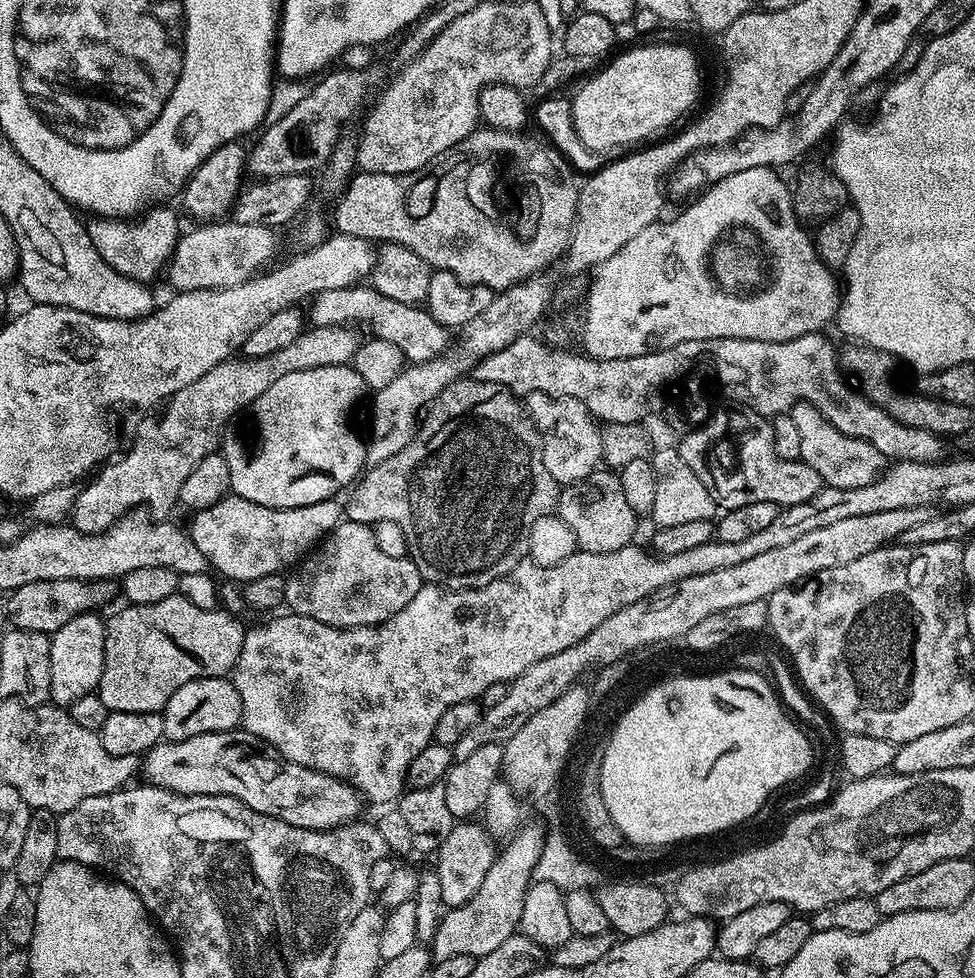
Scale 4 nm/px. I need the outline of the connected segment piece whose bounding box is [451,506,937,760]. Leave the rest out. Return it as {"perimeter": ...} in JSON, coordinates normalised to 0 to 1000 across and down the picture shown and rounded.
{"perimeter":[[[925,517],[922,521],[904,521],[901,526],[880,526],[880,530],[863,530],[859,534],[851,534],[851,538],[839,538],[839,542],[831,542],[827,546],[822,546],[819,550],[814,550],[814,554],[809,554],[807,558],[794,558],[794,562],[785,562],[782,566],[776,566],[773,571],[768,571],[766,575],[760,575],[758,579],[745,579],[745,583],[728,583],[728,587],[716,587],[708,591],[699,591],[694,597],[689,597],[686,601],[678,601],[670,609],[664,609],[662,613],[650,616],[622,632],[601,652],[597,652],[589,661],[576,665],[572,669],[564,669],[564,673],[556,673],[544,681],[534,691],[521,699],[519,714],[516,718],[511,718],[508,722],[496,724],[492,729],[492,736],[481,748],[474,751],[470,759],[464,762],[464,772],[468,777],[479,775],[483,770],[490,767],[490,763],[503,763],[504,761],[517,761],[552,726],[564,722],[568,714],[572,714],[582,703],[585,703],[600,690],[604,685],[612,681],[632,681],[640,677],[644,670],[652,667],[656,663],[667,662],[669,658],[692,656],[696,650],[702,650],[720,632],[728,632],[728,628],[741,628],[741,624],[753,624],[753,620],[761,620],[768,616],[787,615],[789,609],[794,607],[794,603],[802,603],[811,597],[819,597],[829,589],[839,587],[839,583],[855,583],[855,579],[868,579],[868,575],[880,575],[884,566],[892,566],[896,562],[914,557],[922,553],[929,542],[937,538],[943,538],[946,534],[954,534],[958,530],[961,520],[954,517]]]}

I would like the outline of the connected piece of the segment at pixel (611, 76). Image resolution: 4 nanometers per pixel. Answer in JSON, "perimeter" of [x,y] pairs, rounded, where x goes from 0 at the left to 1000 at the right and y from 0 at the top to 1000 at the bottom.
{"perimeter":[[[665,45],[662,49],[648,49],[645,53],[638,54],[629,65],[622,66],[612,78],[606,78],[607,77],[604,77],[602,81],[599,82],[604,81],[592,92],[591,98],[588,97],[586,99],[589,133],[593,137],[593,141],[595,141],[601,149],[605,149],[605,153],[624,155],[628,153],[631,147],[648,147],[644,149],[655,148],[657,145],[661,145],[655,145],[655,143],[661,143],[664,139],[669,139],[672,135],[677,135],[680,131],[687,130],[692,123],[699,122],[701,119],[713,108],[714,101],[718,98],[718,65],[714,62],[713,55],[710,54],[708,50],[701,49],[697,45]]]}

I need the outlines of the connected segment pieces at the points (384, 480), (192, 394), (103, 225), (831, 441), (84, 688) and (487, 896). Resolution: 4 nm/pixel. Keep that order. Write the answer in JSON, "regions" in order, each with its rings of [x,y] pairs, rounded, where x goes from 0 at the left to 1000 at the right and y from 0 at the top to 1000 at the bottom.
{"regions":[[[[473,387],[462,395],[457,395],[453,399],[453,403],[449,403],[449,407],[438,418],[433,433],[426,439],[421,456],[416,456],[416,460],[408,460],[408,464],[404,464],[404,468],[396,468],[392,473],[383,474],[376,480],[375,486],[364,496],[366,499],[365,504],[361,507],[361,512],[352,516],[351,524],[356,531],[368,536],[384,538],[388,534],[405,534],[407,538],[412,538],[412,546],[416,546],[418,555],[417,570],[425,575],[425,579],[429,579],[432,594],[465,603],[497,601],[503,595],[526,585],[535,576],[542,567],[544,538],[548,538],[548,534],[552,534],[552,530],[565,528],[571,522],[576,499],[565,487],[564,481],[560,481],[560,472],[556,468],[557,459],[558,453],[554,451],[554,441],[548,436],[546,426],[542,424],[541,416],[534,412],[529,402],[523,400],[522,397],[511,395],[507,391]]],[[[357,333],[351,335],[321,334],[319,337],[312,338],[306,346],[302,346],[302,350],[297,350],[297,354],[291,354],[289,358],[285,358],[279,364],[270,364],[264,368],[239,366],[219,374],[219,378],[211,378],[211,382],[207,382],[207,387],[203,387],[203,391],[195,391],[195,395],[183,399],[183,403],[178,403],[175,409],[171,410],[170,416],[167,418],[169,421],[161,429],[145,431],[144,439],[139,442],[139,451],[136,452],[135,459],[128,466],[120,465],[114,472],[108,473],[93,488],[95,491],[90,496],[85,496],[72,529],[74,539],[80,541],[81,544],[107,544],[127,528],[147,520],[144,519],[147,515],[153,519],[153,521],[151,520],[153,525],[172,526],[168,524],[174,522],[178,517],[182,518],[187,493],[191,493],[195,481],[199,481],[199,476],[203,476],[203,472],[207,472],[207,468],[218,465],[227,457],[232,439],[239,433],[238,425],[245,426],[263,410],[265,403],[273,403],[273,399],[277,399],[277,395],[281,395],[281,391],[285,391],[285,387],[289,387],[292,382],[302,382],[306,378],[322,378],[326,374],[357,372],[371,351],[370,345],[365,345],[361,339],[364,338]]],[[[176,211],[153,213],[143,223],[94,223],[88,232],[101,260],[105,260],[121,280],[134,286],[156,288],[163,278],[165,281],[171,275],[172,266],[187,240],[185,225],[179,215],[172,212]]],[[[816,412],[808,422],[822,443],[821,469],[839,482],[846,496],[857,500],[879,500],[891,496],[910,478],[911,471],[898,456],[887,449],[871,448],[850,431],[848,425],[831,412]]],[[[97,625],[85,626],[68,640],[64,640],[58,646],[52,647],[51,656],[51,716],[58,722],[72,722],[80,718],[80,714],[88,714],[88,710],[98,708],[105,693],[105,681],[107,680],[107,655],[108,631],[98,630]]],[[[537,845],[512,868],[509,879],[498,890],[490,914],[482,922],[456,931],[451,946],[442,954],[441,978],[444,983],[467,980],[470,975],[497,978],[508,971],[519,959],[530,956],[535,939],[535,922],[543,904],[547,903],[547,892],[556,871],[559,852]]]]}

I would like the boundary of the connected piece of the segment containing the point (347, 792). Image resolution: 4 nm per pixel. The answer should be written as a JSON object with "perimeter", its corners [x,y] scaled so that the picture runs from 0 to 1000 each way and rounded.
{"perimeter":[[[249,746],[203,751],[199,755],[168,757],[159,761],[147,774],[146,793],[152,797],[149,799],[157,806],[169,806],[188,814],[239,814],[265,832],[285,836],[297,845],[314,849],[336,851],[339,847],[349,847],[370,837],[371,815],[354,798],[330,791],[326,787],[318,787],[314,783],[306,783],[306,779],[297,779],[272,757]]]}

